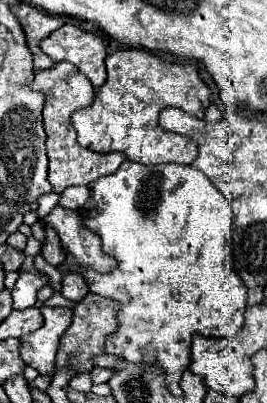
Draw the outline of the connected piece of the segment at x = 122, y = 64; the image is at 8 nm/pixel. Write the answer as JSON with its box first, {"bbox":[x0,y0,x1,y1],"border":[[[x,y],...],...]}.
{"bbox":[72,48,210,164],"border":[[[120,48],[106,58],[106,70],[108,80],[96,88],[96,98],[90,108],[72,114],[72,126],[80,146],[94,152],[118,150],[140,164],[194,162],[198,152],[194,140],[164,130],[158,124],[158,114],[166,106],[176,106],[198,118],[204,116],[210,104],[210,88],[200,78],[198,66],[190,62],[166,62],[162,56],[144,48]]]}

